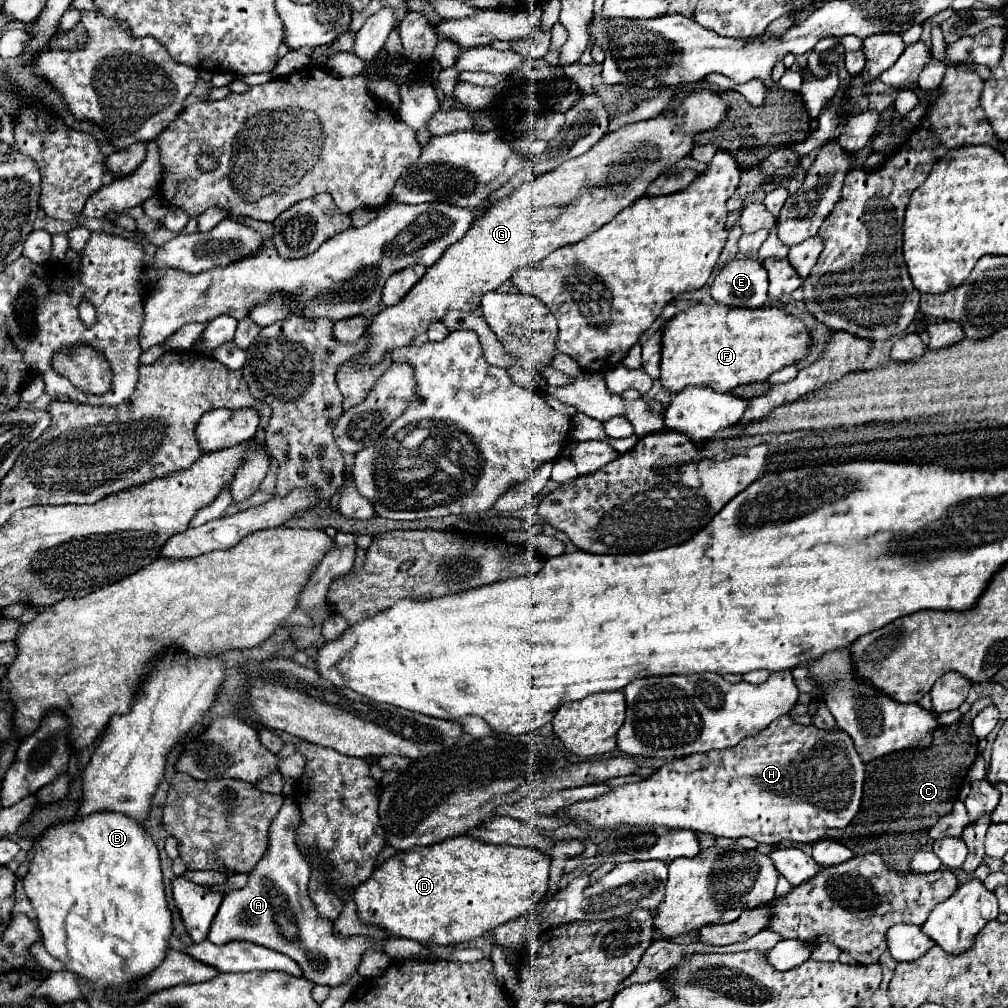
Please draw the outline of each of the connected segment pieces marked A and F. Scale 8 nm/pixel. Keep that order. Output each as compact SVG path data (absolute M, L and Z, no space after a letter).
M284 799L278 815L270 823L268 851L252 869L246 887L228 891L214 923L210 925L208 941L228 943L230 939L244 939L256 945L274 949L294 959L304 979L314 985L338 987L352 979L358 959L372 945L366 937L338 939L332 933L332 921L318 917L318 911L308 897L310 865L296 847L296 829L300 823L300 807L294 799Z
M694 305L664 325L660 381L672 393L688 385L728 393L738 385L768 381L774 371L806 359L808 347L806 325L784 309Z

